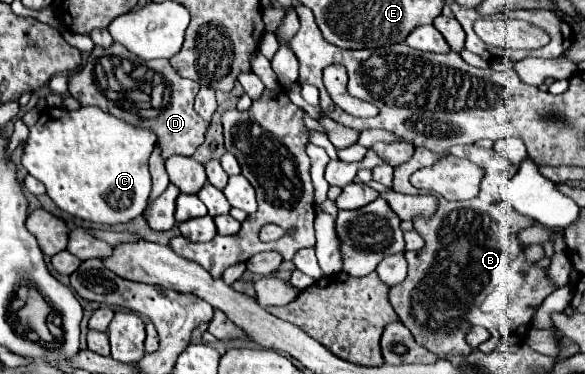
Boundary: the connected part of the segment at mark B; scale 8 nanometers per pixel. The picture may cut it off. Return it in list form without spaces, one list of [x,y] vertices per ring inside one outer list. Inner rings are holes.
[[[455,145],[451,153],[459,159],[473,161],[483,169],[483,181],[481,181],[481,191],[475,199],[471,201],[459,201],[459,203],[447,203],[445,199],[439,199],[439,209],[431,219],[415,219],[413,229],[423,237],[425,245],[419,251],[407,251],[405,259],[409,265],[407,279],[399,285],[395,285],[389,291],[389,301],[393,309],[399,315],[399,321],[413,333],[415,341],[429,349],[431,353],[441,353],[441,355],[461,355],[467,357],[473,349],[467,345],[465,335],[471,327],[485,327],[491,337],[481,343],[481,351],[489,353],[499,347],[501,340],[506,340],[511,344],[522,344],[529,331],[529,321],[535,313],[535,309],[543,303],[543,299],[553,293],[553,285],[549,283],[545,269],[537,269],[531,263],[525,261],[523,257],[523,247],[517,241],[517,231],[527,227],[533,219],[521,217],[509,203],[501,201],[499,197],[499,179],[511,179],[517,173],[517,165],[505,161],[499,157],[493,149],[481,149],[477,145]],[[495,293],[503,293],[508,298],[503,309],[491,301]]]

